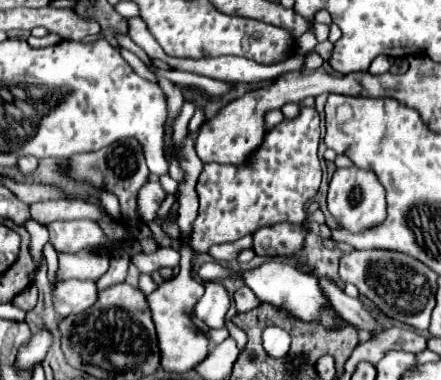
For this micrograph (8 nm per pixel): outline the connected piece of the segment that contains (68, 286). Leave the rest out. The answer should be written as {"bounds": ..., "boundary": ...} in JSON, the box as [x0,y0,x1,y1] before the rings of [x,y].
{"bounds":[52,279,96,317],"boundary":[[[80,279],[58,281],[52,287],[52,301],[60,317],[82,313],[84,309],[92,307],[96,301],[96,283]]]}

